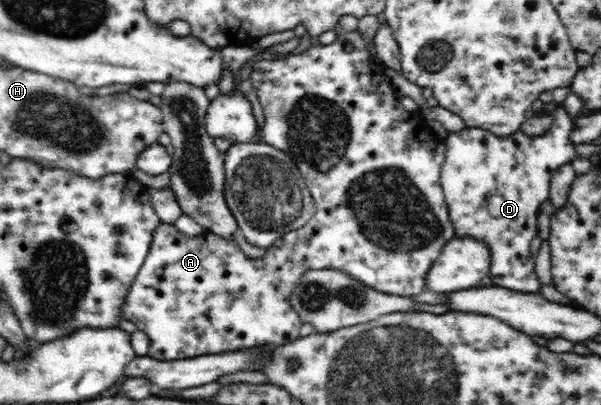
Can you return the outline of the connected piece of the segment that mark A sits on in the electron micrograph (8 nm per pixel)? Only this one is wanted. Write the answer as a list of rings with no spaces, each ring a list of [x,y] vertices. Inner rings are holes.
[[[337,31],[338,37],[334,42],[324,45],[314,40],[313,44],[306,51],[291,55],[288,58],[275,58],[273,60],[259,60],[254,62],[250,79],[253,83],[253,91],[262,106],[265,124],[263,126],[262,141],[270,144],[280,151],[286,152],[298,166],[300,174],[306,182],[306,186],[314,198],[314,215],[304,227],[294,229],[284,235],[284,244],[281,247],[269,247],[267,254],[263,258],[248,258],[240,249],[240,246],[232,240],[224,240],[210,231],[202,231],[200,236],[190,238],[176,229],[174,225],[160,223],[154,233],[152,243],[150,243],[148,255],[134,277],[130,291],[126,293],[124,305],[122,305],[122,319],[130,320],[138,330],[144,332],[150,338],[150,349],[148,356],[158,361],[174,361],[176,359],[190,359],[200,355],[218,354],[226,351],[240,350],[242,348],[252,348],[257,346],[279,346],[299,338],[300,327],[303,319],[295,312],[292,304],[289,303],[290,294],[298,285],[300,277],[310,270],[340,270],[348,274],[351,278],[366,283],[368,287],[380,291],[380,293],[390,293],[390,295],[400,295],[409,297],[418,295],[426,287],[426,275],[430,267],[441,254],[442,248],[452,239],[457,238],[454,226],[448,215],[445,195],[439,182],[442,163],[446,159],[446,146],[436,137],[428,132],[426,120],[419,111],[408,112],[400,99],[390,97],[390,95],[376,95],[372,87],[372,77],[376,71],[372,69],[372,61],[368,57],[367,44],[360,32],[348,33]],[[352,43],[352,51],[346,50],[346,45]]]

